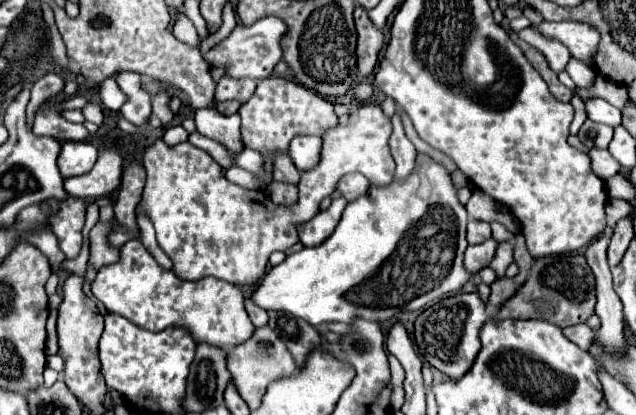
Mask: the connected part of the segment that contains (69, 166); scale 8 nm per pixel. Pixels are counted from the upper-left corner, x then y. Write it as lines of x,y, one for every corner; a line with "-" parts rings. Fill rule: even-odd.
63,143
57,164
63,179
85,175
97,161
97,149
91,143

